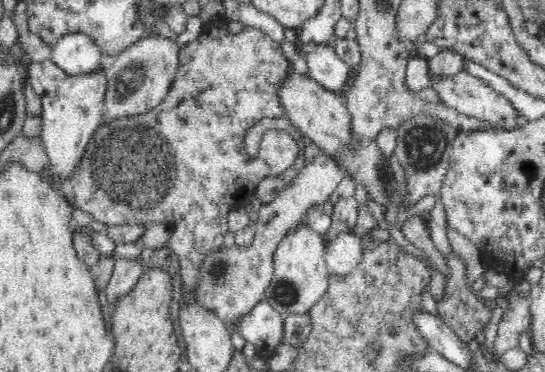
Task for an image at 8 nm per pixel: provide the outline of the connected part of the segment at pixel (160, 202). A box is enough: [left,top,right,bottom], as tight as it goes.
[51,20,299,291]

